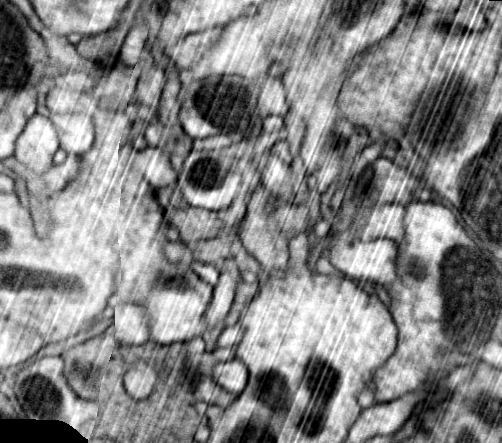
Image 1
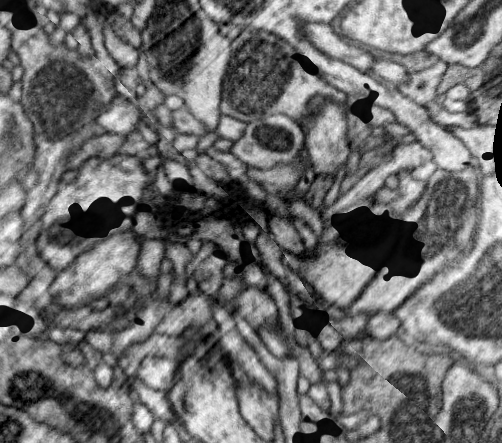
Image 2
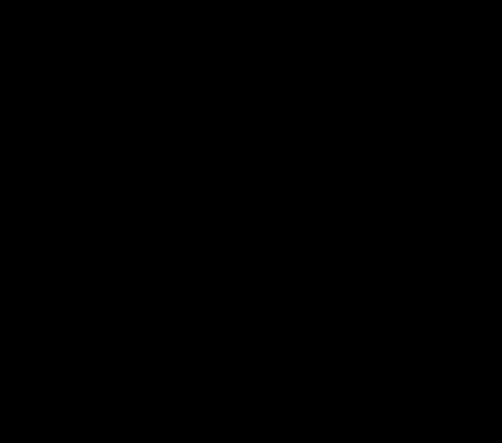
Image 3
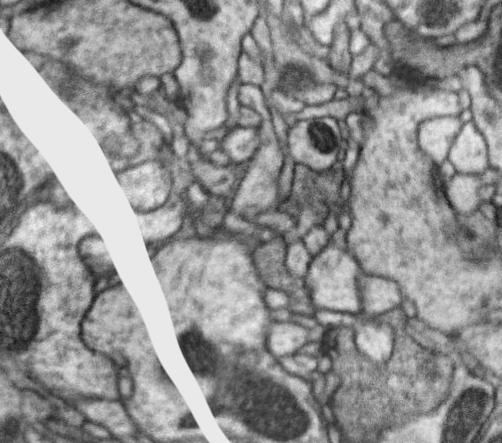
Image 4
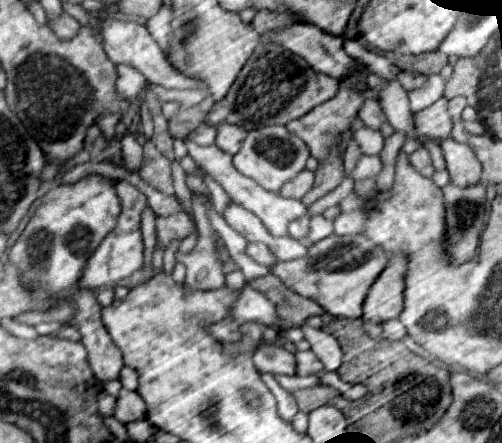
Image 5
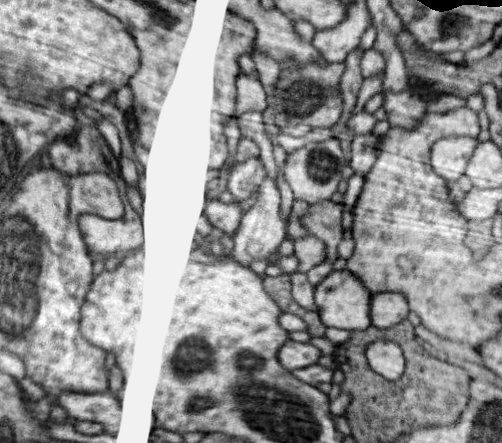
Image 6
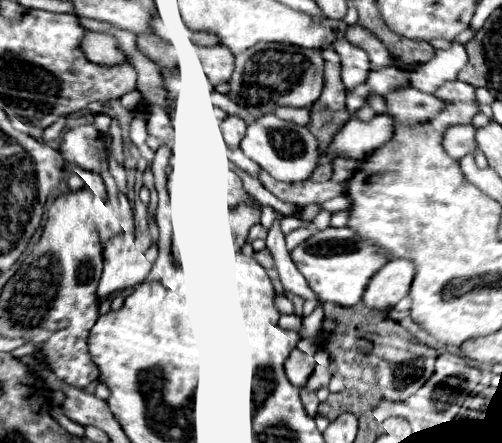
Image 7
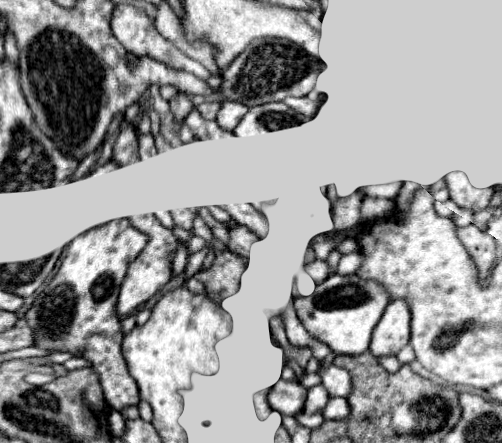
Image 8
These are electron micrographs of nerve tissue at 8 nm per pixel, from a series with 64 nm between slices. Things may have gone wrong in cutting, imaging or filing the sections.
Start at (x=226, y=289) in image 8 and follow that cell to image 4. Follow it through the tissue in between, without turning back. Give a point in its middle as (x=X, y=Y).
(x=258, y=192)

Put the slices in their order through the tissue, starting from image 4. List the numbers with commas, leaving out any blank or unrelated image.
4, 6, 1, 7, 8, 5, 2

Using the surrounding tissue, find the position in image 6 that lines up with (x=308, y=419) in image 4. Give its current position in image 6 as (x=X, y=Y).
(x=322, y=428)

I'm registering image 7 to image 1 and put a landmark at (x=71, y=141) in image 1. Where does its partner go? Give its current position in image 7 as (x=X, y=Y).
(x=467, y=146)

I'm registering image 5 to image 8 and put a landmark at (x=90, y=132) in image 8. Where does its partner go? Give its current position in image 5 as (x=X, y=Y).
(x=73, y=129)

